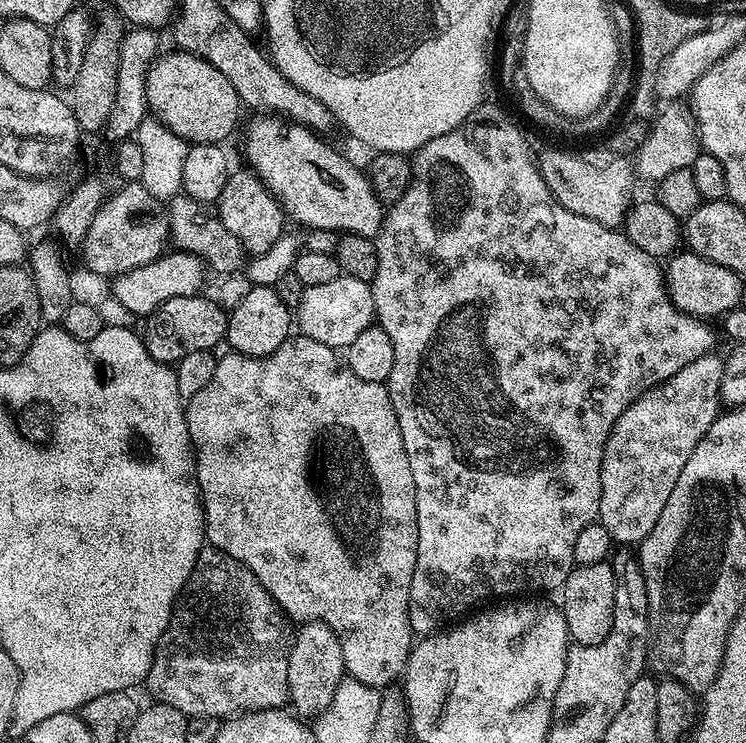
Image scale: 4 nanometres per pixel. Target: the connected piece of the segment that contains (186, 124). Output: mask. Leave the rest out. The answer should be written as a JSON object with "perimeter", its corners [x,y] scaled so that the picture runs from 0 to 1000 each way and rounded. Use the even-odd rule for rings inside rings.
{"perimeter":[[[231,67],[227,75],[216,74],[204,85],[204,93],[198,97],[198,144],[218,163],[233,180],[243,183],[253,195],[260,194],[294,194],[302,192],[300,187],[316,172],[322,162],[324,141],[314,116],[298,94],[282,89],[268,75],[255,70]]]}

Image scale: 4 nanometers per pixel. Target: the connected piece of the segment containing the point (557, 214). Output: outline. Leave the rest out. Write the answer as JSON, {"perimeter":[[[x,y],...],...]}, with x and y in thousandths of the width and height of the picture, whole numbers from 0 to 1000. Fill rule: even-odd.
{"perimeter":[[[645,144],[641,151],[645,164],[635,167],[623,164],[587,186],[576,186],[576,191],[571,191],[560,201],[562,236],[548,248],[544,261],[519,281],[515,306],[509,308],[501,323],[507,342],[507,369],[501,369],[496,381],[501,396],[504,431],[507,440],[517,444],[517,450],[523,450],[523,460],[528,464],[528,498],[523,498],[523,509],[517,515],[523,541],[528,546],[528,557],[534,557],[534,579],[539,579],[539,600],[544,600],[544,616],[550,616],[550,634],[555,637],[555,676],[560,681],[560,751],[555,762],[555,778],[550,783],[547,836],[554,852],[563,859],[591,849],[602,837],[615,836],[623,825],[649,810],[642,810],[642,808],[649,808],[653,802],[692,805],[698,799],[729,799],[724,797],[740,797],[744,791],[745,795],[755,793],[759,778],[773,760],[769,735],[775,729],[775,719],[780,719],[786,708],[800,704],[804,693],[804,672],[807,670],[804,629],[810,620],[810,600],[820,583],[820,576],[824,575],[834,556],[861,530],[866,530],[873,522],[879,522],[903,503],[909,503],[909,498],[930,487],[930,482],[941,482],[956,472],[954,447],[944,437],[948,435],[940,427],[924,425],[922,421],[902,412],[901,402],[895,400],[886,351],[878,345],[866,342],[866,336],[855,336],[855,331],[850,331],[850,326],[845,326],[831,307],[814,307],[810,301],[796,299],[791,293],[780,293],[780,288],[769,288],[752,277],[737,261],[724,233],[724,223],[716,205],[713,210],[713,199],[708,195],[706,186],[697,179],[696,172],[686,163],[681,162],[680,153],[673,147],[647,145]]]}

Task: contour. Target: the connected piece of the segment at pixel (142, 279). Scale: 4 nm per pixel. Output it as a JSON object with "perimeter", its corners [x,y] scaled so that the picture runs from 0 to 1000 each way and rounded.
{"perimeter":[[[240,336],[221,338],[206,353],[196,353],[196,358],[185,358],[185,363],[174,363],[169,369],[154,373],[149,397],[169,412],[185,428],[197,428],[216,415],[228,401],[249,401],[251,398],[265,398],[275,392],[273,366],[276,357],[268,346],[259,339],[243,339]]]}

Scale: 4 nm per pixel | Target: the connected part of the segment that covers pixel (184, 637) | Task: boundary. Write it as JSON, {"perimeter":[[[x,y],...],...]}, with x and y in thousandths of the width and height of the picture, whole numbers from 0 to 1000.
{"perimeter":[[[276,735],[265,746],[265,756],[260,756],[260,767],[255,773],[249,789],[241,795],[241,803],[237,805],[236,813],[231,818],[231,830],[217,853],[217,859],[212,859],[206,891],[198,903],[196,927],[198,926],[200,934],[204,935],[202,941],[208,946],[233,950],[233,956],[244,956],[244,961],[253,966],[260,964],[310,966],[323,960],[379,954],[387,946],[385,891],[393,869],[389,853],[386,859],[386,844],[389,844],[389,840],[381,825],[370,817],[370,812],[365,809],[363,799],[355,794],[351,783],[346,783],[340,778],[340,773],[331,762],[320,759],[318,754],[308,751],[298,740]]]}

